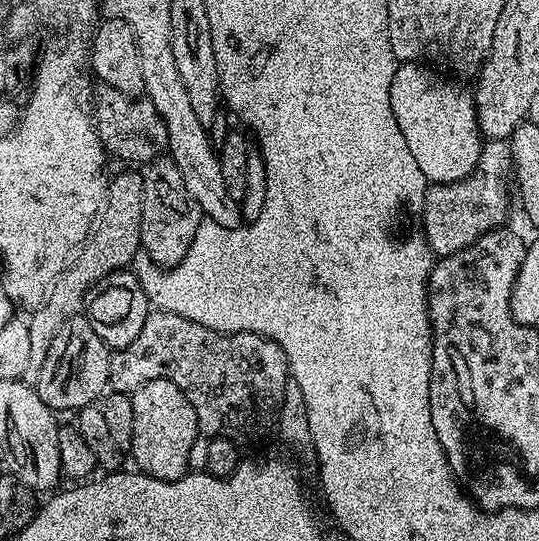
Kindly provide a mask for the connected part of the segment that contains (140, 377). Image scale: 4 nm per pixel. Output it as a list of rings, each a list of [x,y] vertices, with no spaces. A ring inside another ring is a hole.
[[[151,311],[144,322],[140,335],[128,342],[128,346],[117,349],[110,357],[108,366],[109,387],[115,392],[133,394],[140,386],[153,380],[167,380],[176,386],[192,402],[196,410],[198,431],[208,437],[226,436],[229,440],[243,442],[253,436],[262,436],[278,422],[278,411],[282,409],[282,399],[290,375],[290,357],[276,341],[258,333],[224,333],[200,326],[180,314]]]

